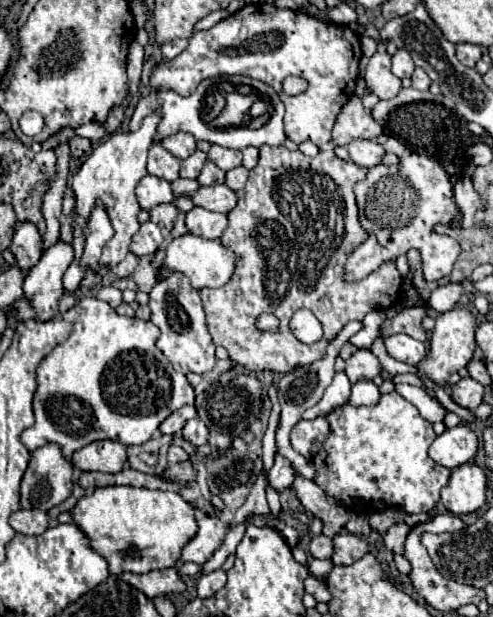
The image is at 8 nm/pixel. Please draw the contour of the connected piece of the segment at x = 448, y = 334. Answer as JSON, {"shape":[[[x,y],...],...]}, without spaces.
{"shape":[[[454,307],[442,315],[438,315],[436,319],[436,327],[432,329],[432,337],[430,337],[430,351],[428,355],[416,365],[416,375],[420,379],[428,379],[434,385],[442,387],[448,383],[448,377],[452,373],[458,373],[462,367],[468,365],[468,361],[474,355],[476,349],[476,341],[474,341],[474,331],[476,331],[476,319],[470,311],[466,311],[464,307]]]}

